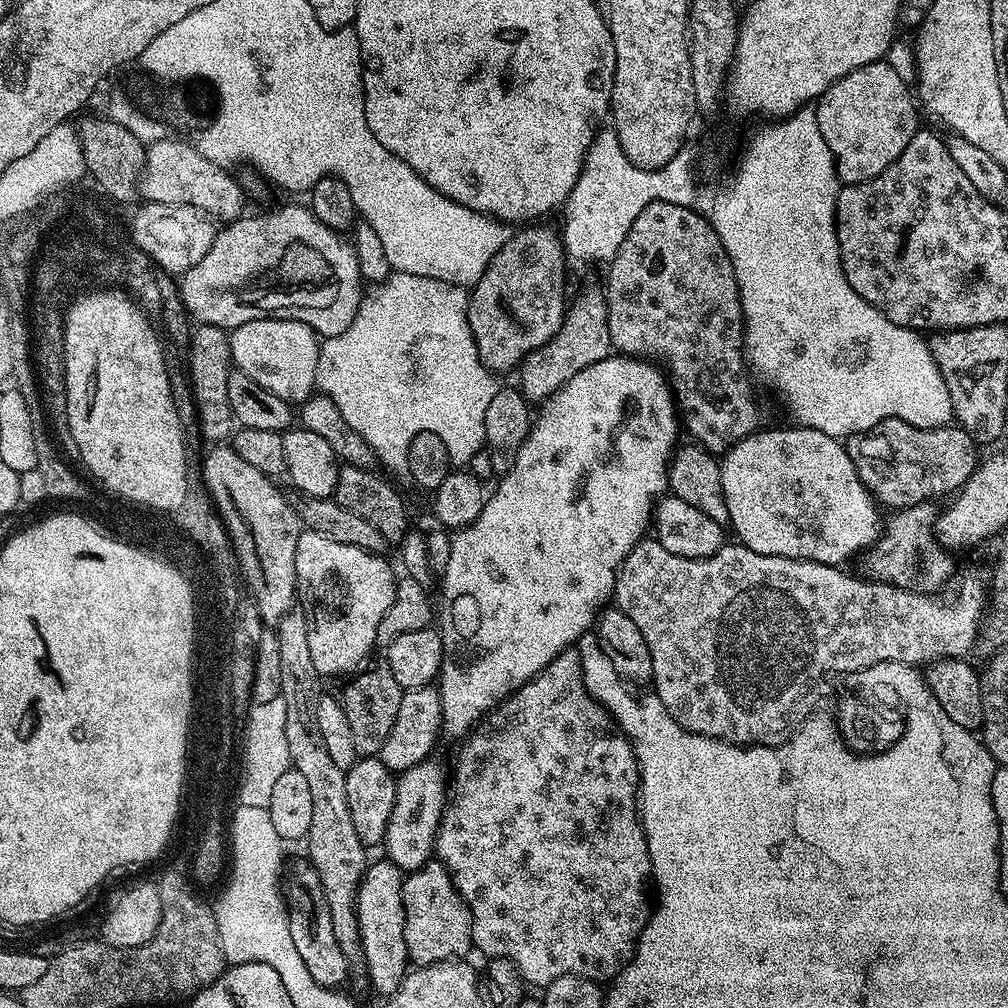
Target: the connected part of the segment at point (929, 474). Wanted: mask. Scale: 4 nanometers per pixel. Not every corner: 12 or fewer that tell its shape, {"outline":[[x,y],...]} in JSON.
{"outline":[[884,420],[847,437],[888,510],[955,493],[978,463],[959,426]]}

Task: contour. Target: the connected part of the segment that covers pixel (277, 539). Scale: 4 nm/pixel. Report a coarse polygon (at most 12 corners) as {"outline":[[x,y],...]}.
{"outline":[[230,446],[203,453],[203,483],[260,548],[254,608],[293,611],[302,525],[277,481]]}

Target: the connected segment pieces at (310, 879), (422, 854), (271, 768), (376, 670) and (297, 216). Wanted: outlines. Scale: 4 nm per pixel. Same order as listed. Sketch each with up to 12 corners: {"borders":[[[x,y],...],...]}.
{"borders":[[[311,863],[286,880],[290,939],[306,970],[339,989],[350,962]],[[435,759],[399,773],[384,831],[405,873],[433,859],[446,803]],[[286,702],[253,703],[242,728],[239,806],[270,806],[292,767]],[[388,663],[338,692],[357,757],[379,756],[405,689]],[[305,205],[217,231],[179,277],[197,325],[354,322],[353,241]]]}

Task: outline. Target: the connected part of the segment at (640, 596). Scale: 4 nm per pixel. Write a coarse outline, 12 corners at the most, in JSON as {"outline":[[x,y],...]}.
{"outline":[[639,540],[615,607],[694,734],[786,743],[824,672],[973,651],[956,600]]}

